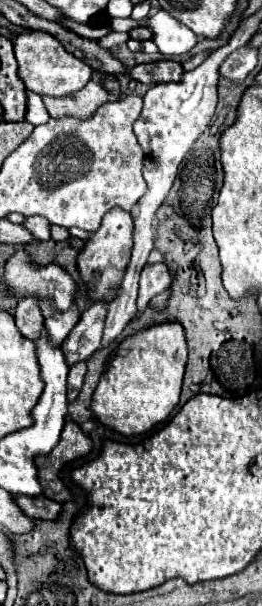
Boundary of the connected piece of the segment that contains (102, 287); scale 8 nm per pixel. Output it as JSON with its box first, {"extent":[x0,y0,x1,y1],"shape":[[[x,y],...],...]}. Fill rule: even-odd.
{"extent":[77,207,133,301],"shape":[[[113,207],[111,211],[105,213],[105,231],[95,231],[85,243],[85,249],[79,253],[77,263],[79,263],[81,277],[87,283],[87,293],[91,301],[97,301],[103,297],[111,301],[117,295],[123,269],[127,267],[127,261],[131,255],[131,245],[133,245],[131,233],[133,233],[131,215],[119,207]]]}

